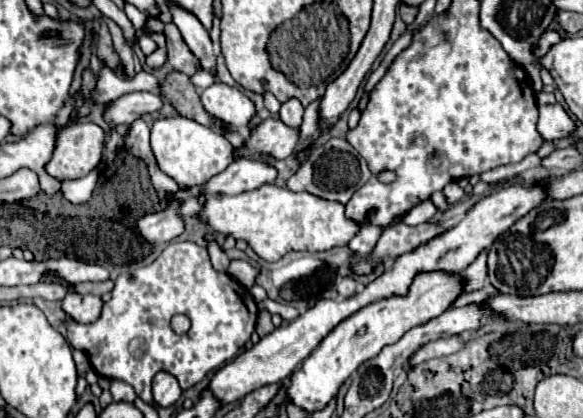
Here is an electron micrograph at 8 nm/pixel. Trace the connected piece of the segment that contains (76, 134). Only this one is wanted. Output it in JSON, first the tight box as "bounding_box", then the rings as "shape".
{"bounding_box":[47,123,105,179],"shape":[[[75,123],[59,131],[47,173],[55,179],[79,179],[93,171],[103,157],[105,131],[95,123]]]}

